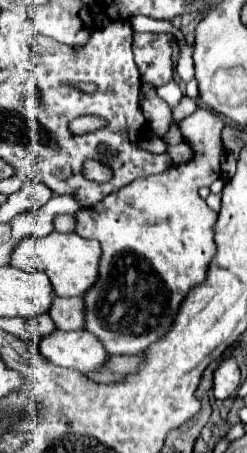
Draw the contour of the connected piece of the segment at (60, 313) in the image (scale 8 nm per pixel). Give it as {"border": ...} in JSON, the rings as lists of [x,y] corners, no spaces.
{"border":[[[81,297],[53,301],[53,309],[49,309],[57,329],[61,331],[81,331],[85,329],[85,303]]]}

